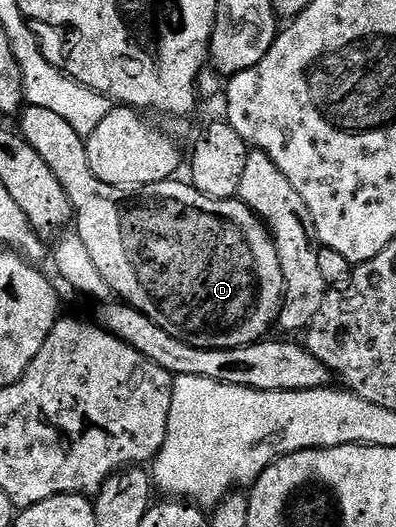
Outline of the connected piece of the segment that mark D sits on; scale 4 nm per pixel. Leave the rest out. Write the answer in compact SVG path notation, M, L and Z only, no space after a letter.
M26 104L21 109L19 119L21 119L20 136L25 138L25 142L38 152L39 158L43 159L47 167L54 172L55 177L62 184L63 191L66 192L67 199L70 200L72 216L75 218L75 226L77 225L75 236L83 239L83 247L87 247L91 260L95 262L95 267L99 267L99 275L103 275L103 279L114 294L118 293L121 296L118 298L122 302L132 305L134 309L139 310L143 315L147 315L147 319L151 319L159 327L163 327L163 331L167 331L167 335L175 335L175 339L179 339L183 343L191 343L191 347L234 349L244 345L253 345L268 334L265 332L272 325L275 325L281 312L281 298L284 296L285 280L283 279L277 248L273 243L272 233L266 229L264 221L260 217L256 217L240 199L231 201L211 199L198 191L192 183L185 182L184 185L183 182L177 181L178 179L136 187L108 185L98 179L95 171L91 171L91 167L87 163L87 151L85 150L86 138L79 136L75 131L75 127L71 127L71 123L67 123L67 119L62 119L61 116L46 111L44 107L35 107L30 104Z

